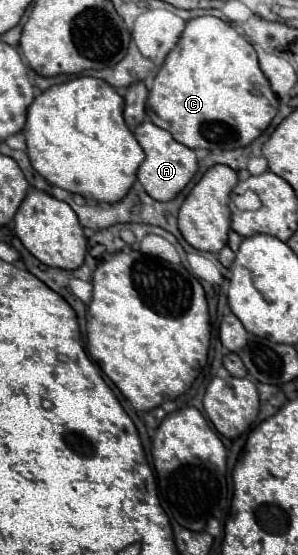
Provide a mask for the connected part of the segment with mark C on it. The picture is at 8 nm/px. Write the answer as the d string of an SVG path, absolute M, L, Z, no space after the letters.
M214 16L192 18L174 50L160 66L154 84L148 94L146 112L158 128L164 128L172 138L188 148L206 148L210 152L234 150L248 146L256 140L272 122L278 112L278 96L272 92L268 78L258 66L258 54L254 46L236 32L236 28Z

